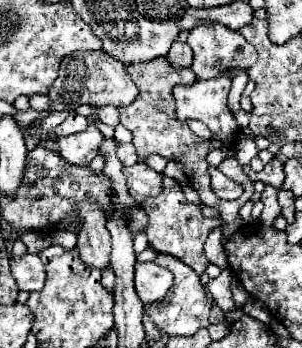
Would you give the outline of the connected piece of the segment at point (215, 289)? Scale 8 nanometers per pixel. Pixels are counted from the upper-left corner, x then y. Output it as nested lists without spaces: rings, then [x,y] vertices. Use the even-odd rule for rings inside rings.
[[[221,269],[221,275],[217,279],[211,279],[209,285],[207,285],[207,291],[213,295],[215,303],[223,309],[223,311],[229,311],[235,307],[235,301],[231,297],[231,289],[229,289],[229,283],[231,283],[231,269]]]

